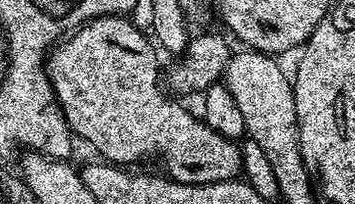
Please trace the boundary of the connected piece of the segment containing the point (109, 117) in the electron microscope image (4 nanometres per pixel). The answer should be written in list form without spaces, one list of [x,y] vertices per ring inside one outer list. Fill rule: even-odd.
[[[129,16],[98,17],[86,22],[81,29],[75,29],[54,46],[48,58],[48,72],[70,132],[75,138],[83,137],[96,152],[106,156],[103,158],[107,162],[119,167],[130,167],[133,161],[140,160],[149,149],[154,149],[155,155],[162,157],[166,164],[165,172],[185,185],[211,185],[235,180],[243,172],[241,148],[206,125],[201,116],[193,117],[164,85],[162,90],[158,82],[159,50],[155,42],[142,33],[145,32]]]

